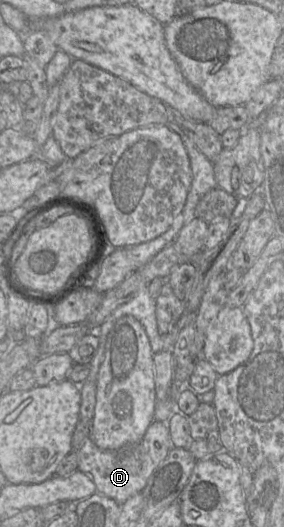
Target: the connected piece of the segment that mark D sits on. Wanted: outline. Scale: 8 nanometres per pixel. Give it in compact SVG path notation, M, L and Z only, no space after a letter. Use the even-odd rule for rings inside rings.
M154 420L139 443L118 450L101 449L90 437L86 438L78 450L78 470L92 478L97 493L122 504L143 490L151 474L167 457L172 447L167 423Z

